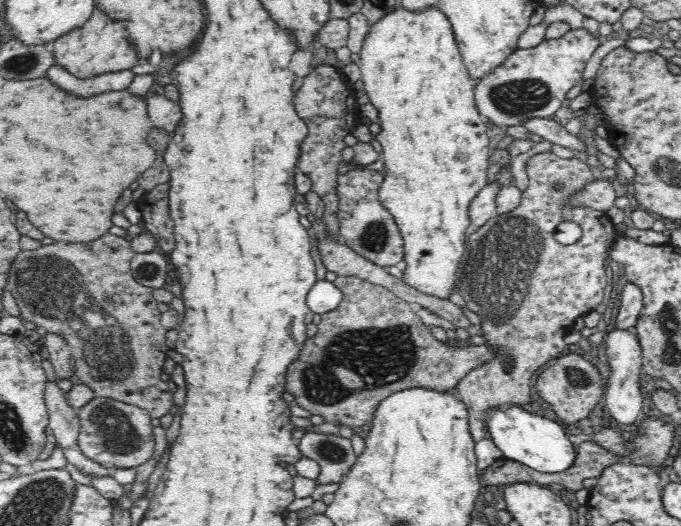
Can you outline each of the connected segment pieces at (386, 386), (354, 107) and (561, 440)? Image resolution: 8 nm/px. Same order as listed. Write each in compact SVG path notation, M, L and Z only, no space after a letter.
M336 277L332 281L342 291L342 303L334 310L320 315L316 324L316 336L307 336L300 354L286 368L286 392L294 398L293 403L312 415L313 421L324 421L334 426L370 429L373 416L380 401L402 389L424 387L432 391L450 392L458 380L484 362L494 351L486 345L450 345L436 339L415 313L415 306L398 299L383 286L365 281L360 277Z
M320 64L308 76L302 78L303 84L296 86L294 106L300 118L307 124L308 134L300 142L300 155L297 159L297 172L304 173L310 178L311 190L320 196L324 207L323 223L327 232L341 240L338 226L338 195L337 195L337 167L343 162L342 149L346 147L344 137L352 134L359 124L361 113L358 112L359 104L355 90L347 82L342 71L328 64Z
M520 404L492 406L486 414L486 427L491 442L502 451L504 457L516 460L538 472L556 473L568 470L574 464L576 452L563 425L546 417L530 412Z

